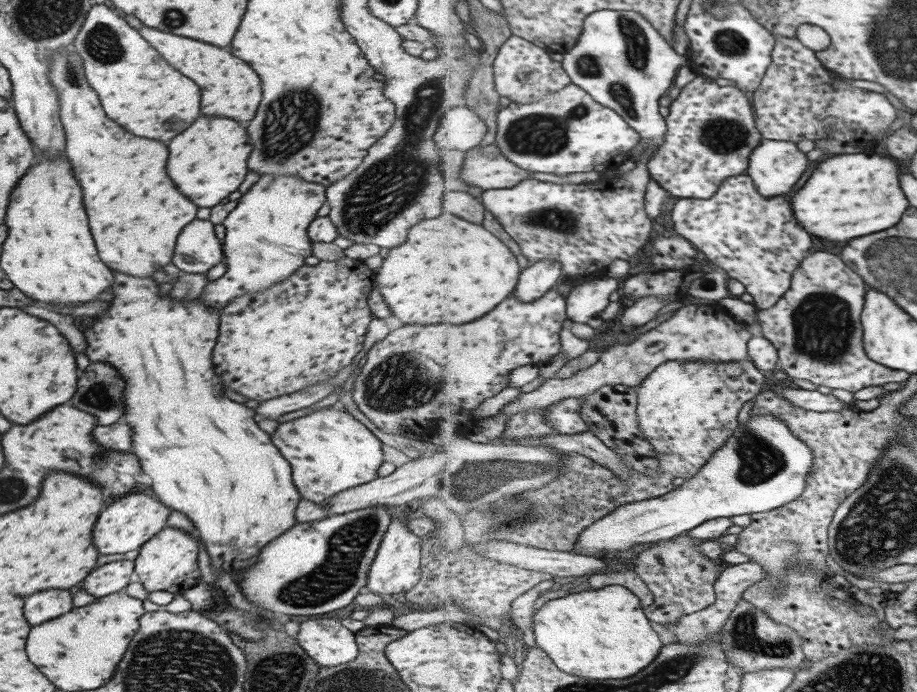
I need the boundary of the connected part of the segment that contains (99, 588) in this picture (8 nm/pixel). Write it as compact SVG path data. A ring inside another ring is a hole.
M132 555L120 561L107 562L82 579L87 594L102 597L121 590L134 578Z

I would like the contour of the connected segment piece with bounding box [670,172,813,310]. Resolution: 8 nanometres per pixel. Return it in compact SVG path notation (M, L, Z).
M745 174L729 177L722 182L714 197L707 200L682 198L672 206L670 216L674 230L687 240L690 240L712 264L729 273L730 278L738 280L745 286L753 303L760 309L774 308L790 290L796 270L802 266L807 254L811 254L813 240L793 216L791 202L783 196L765 198L755 186L751 175Z

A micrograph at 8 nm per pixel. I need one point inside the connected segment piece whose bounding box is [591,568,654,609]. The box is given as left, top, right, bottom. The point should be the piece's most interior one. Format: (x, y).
(630, 578)

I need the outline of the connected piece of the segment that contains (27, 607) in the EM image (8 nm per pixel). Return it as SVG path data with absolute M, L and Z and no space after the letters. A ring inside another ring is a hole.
M41 590L25 598L23 616L29 624L41 624L73 608L67 590Z

